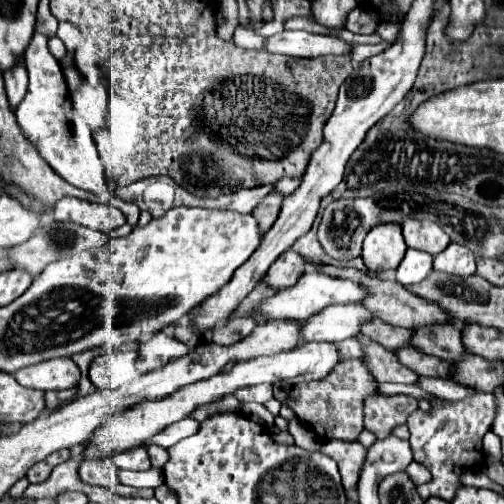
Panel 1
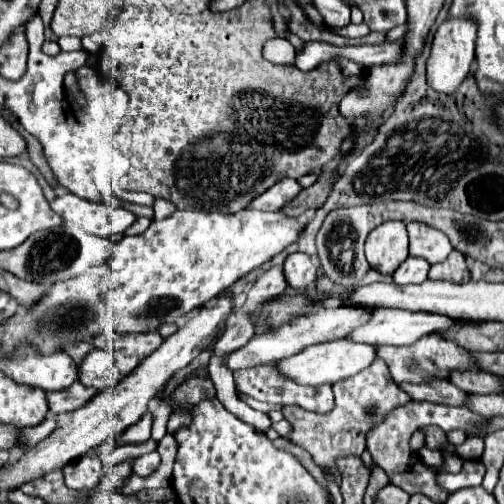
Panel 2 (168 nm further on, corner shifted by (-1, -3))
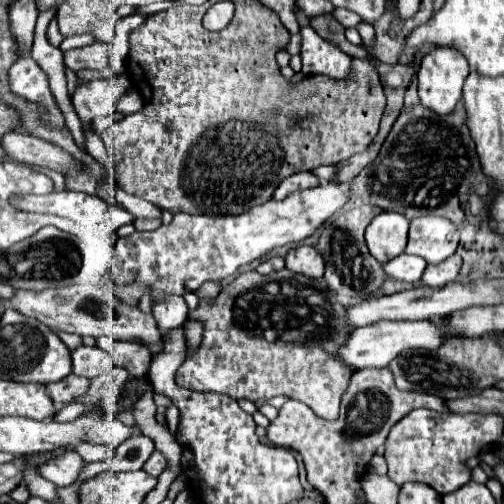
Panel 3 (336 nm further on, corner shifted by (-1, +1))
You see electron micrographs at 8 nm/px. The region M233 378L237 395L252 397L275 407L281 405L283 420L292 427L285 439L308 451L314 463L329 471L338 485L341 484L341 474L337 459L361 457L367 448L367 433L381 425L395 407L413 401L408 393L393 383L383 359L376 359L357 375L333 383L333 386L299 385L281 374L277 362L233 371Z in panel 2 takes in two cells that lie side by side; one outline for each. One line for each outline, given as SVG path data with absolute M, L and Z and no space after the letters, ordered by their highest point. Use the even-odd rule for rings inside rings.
M376 359L372 365L363 369L357 375L333 383L335 407L326 414L305 411L296 405L281 406L283 420L288 421L292 431L285 439L308 451L314 463L322 470L330 472L334 482L341 484L341 474L337 467L337 459L355 456L361 457L367 448L367 433L376 425L381 425L385 416L395 407L406 404L411 399L401 387L393 383L386 362Z
M277 362L233 371L233 378L237 395L252 397L252 399L269 403L275 407L296 405L302 407L305 411L320 414L326 414L335 407L333 386L299 385L293 382L291 378L281 374L281 370L277 368Z

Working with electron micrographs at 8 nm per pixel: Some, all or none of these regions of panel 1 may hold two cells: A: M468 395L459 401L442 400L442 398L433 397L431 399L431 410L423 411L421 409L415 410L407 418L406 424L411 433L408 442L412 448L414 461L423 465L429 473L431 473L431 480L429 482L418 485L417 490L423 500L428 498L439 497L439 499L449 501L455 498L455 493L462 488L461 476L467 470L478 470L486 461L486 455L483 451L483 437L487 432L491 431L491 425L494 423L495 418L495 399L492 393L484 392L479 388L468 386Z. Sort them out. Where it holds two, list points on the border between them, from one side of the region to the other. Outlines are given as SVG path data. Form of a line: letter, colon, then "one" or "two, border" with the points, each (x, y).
A: one

